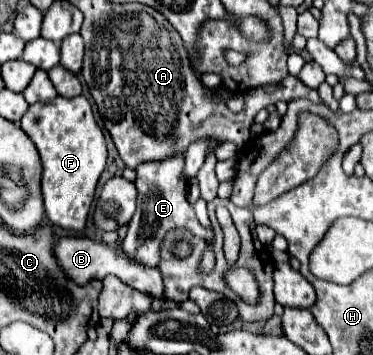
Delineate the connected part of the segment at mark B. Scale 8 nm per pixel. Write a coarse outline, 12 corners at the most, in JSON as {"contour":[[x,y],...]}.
{"contour":[[62,237],[60,271],[76,285],[106,275],[164,297],[158,269],[88,237]]}

